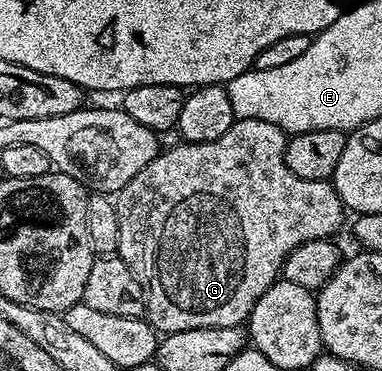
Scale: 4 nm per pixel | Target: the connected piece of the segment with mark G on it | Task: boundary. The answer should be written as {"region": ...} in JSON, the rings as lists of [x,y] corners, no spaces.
{"region":[[[237,119],[233,121],[230,131],[226,131],[226,135],[221,135],[218,139],[210,139],[206,143],[179,143],[173,149],[165,148],[150,163],[146,163],[146,167],[142,167],[142,171],[138,171],[138,175],[134,175],[134,179],[130,179],[130,183],[126,183],[126,187],[122,187],[120,192],[115,194],[116,210],[118,211],[118,255],[126,263],[126,267],[130,267],[132,276],[138,279],[138,283],[144,289],[144,312],[146,320],[157,334],[167,335],[169,333],[177,333],[178,331],[190,331],[191,329],[205,329],[206,327],[234,327],[235,325],[243,326],[247,322],[249,315],[252,314],[254,303],[258,303],[258,299],[262,299],[262,295],[274,284],[281,276],[284,261],[290,255],[290,251],[294,251],[296,247],[302,243],[310,243],[314,239],[322,239],[323,237],[331,238],[332,232],[339,227],[344,221],[346,210],[340,197],[336,193],[336,188],[332,186],[331,180],[326,181],[307,181],[306,179],[298,179],[298,175],[294,175],[294,171],[290,171],[290,167],[286,167],[286,159],[284,152],[288,146],[288,137],[283,129],[279,129],[274,123],[266,123],[262,119]]]}

